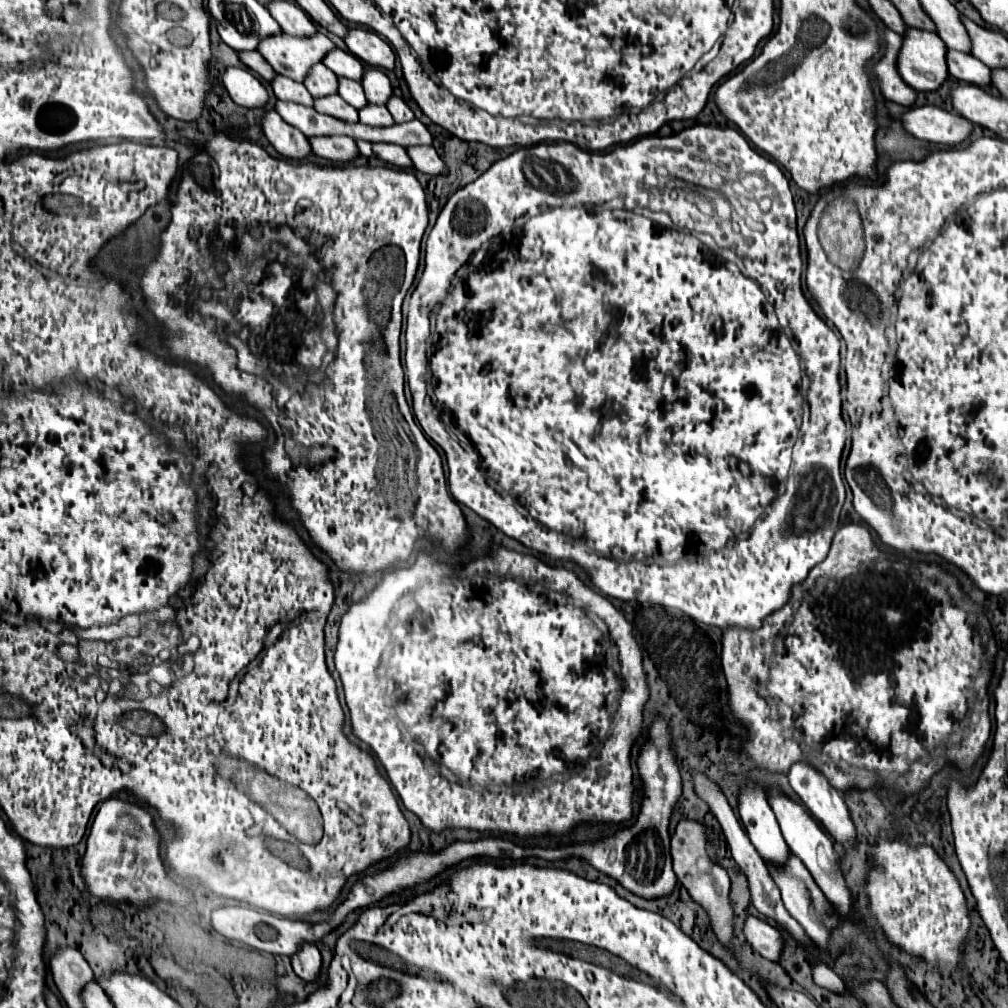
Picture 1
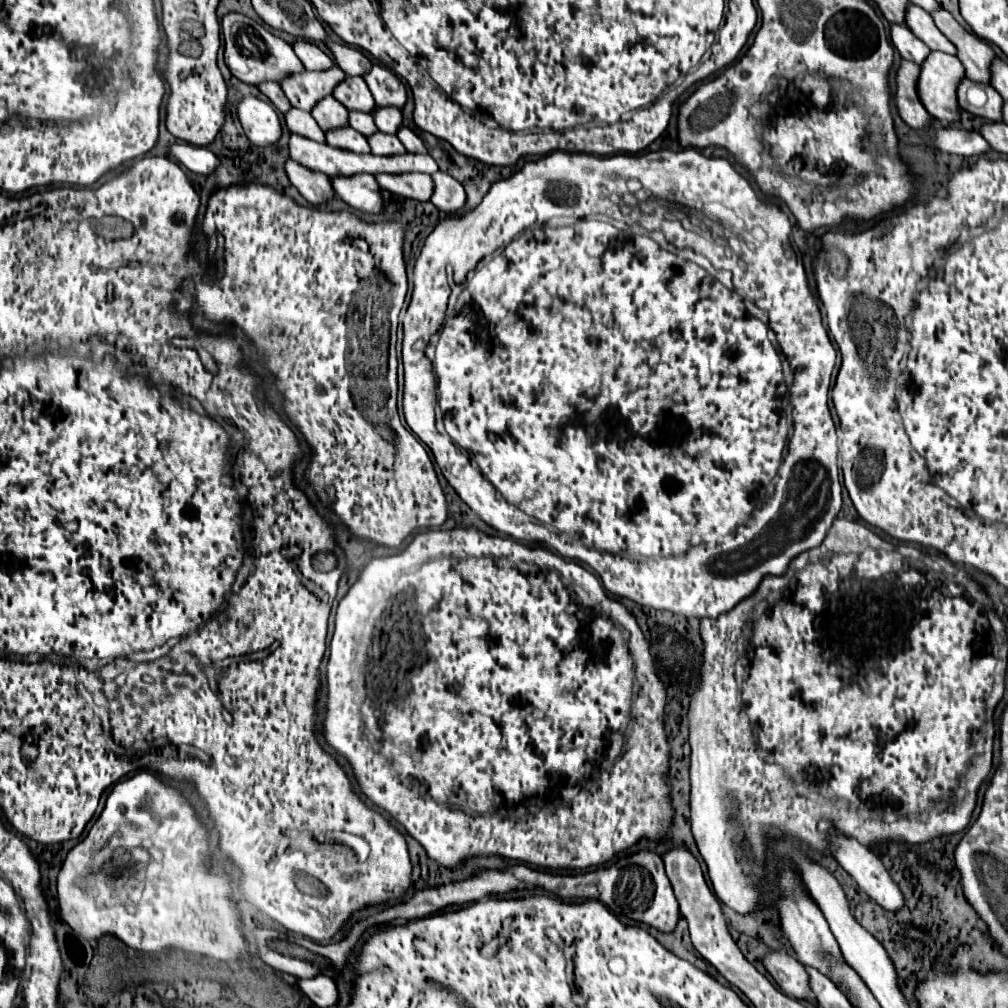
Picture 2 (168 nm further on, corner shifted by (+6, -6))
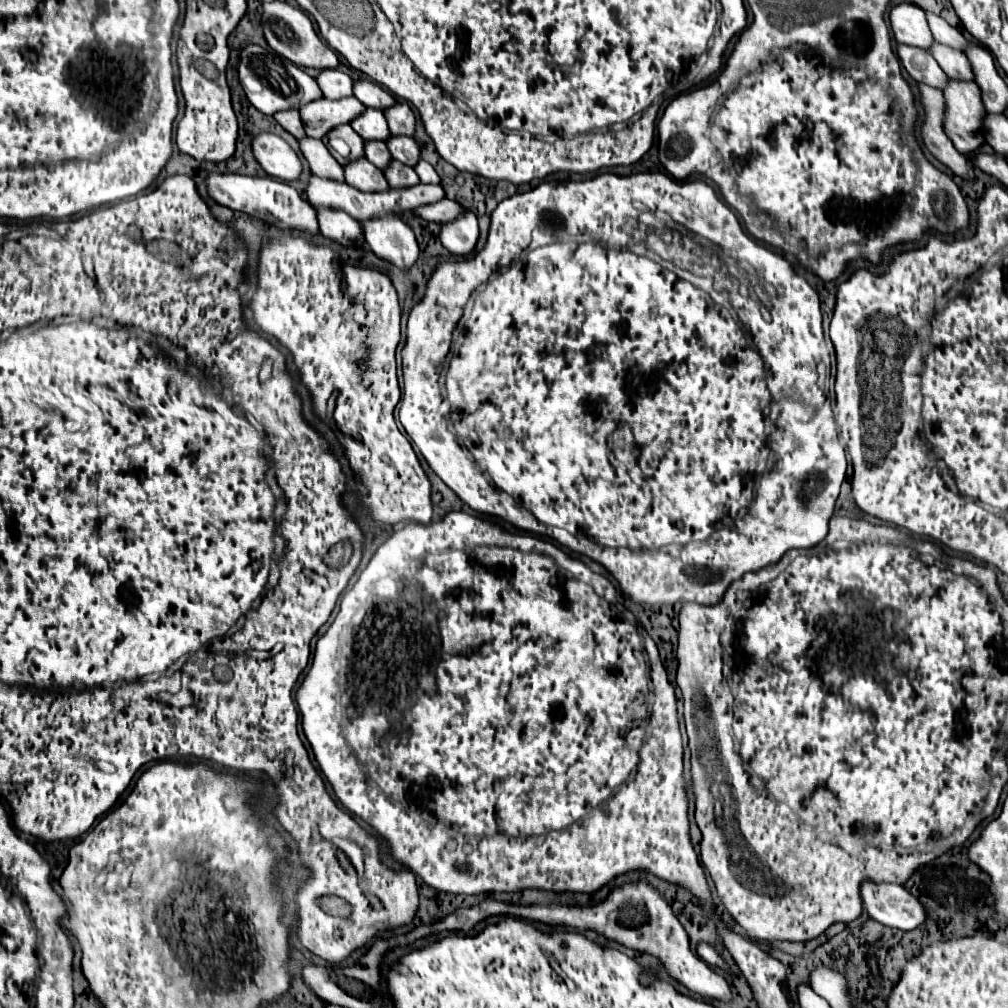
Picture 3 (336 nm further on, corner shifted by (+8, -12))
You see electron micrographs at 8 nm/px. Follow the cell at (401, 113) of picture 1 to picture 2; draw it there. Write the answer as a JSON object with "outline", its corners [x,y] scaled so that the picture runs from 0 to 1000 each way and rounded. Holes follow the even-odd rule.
{"outline":[[[396,125],[394,137],[400,141],[400,145],[402,145],[406,151],[422,151],[422,145],[420,145],[420,141],[416,139],[416,135],[414,135],[410,129],[406,129],[404,125]]]}

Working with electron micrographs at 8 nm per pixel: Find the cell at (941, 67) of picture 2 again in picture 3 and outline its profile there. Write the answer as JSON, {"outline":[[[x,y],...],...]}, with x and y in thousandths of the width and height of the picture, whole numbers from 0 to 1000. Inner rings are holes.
{"outline":[[[941,79],[936,93],[939,99],[939,135],[953,153],[967,153],[977,143],[977,135],[973,133],[973,113],[977,113],[977,105],[971,85],[967,81]]]}

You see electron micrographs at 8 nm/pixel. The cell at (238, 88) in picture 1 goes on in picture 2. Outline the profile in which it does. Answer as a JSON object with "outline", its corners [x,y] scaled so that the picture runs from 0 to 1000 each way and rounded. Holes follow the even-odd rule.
{"outline":[[[241,95],[235,103],[235,115],[245,137],[253,145],[265,145],[277,139],[279,121],[269,103],[257,99],[255,95]]]}

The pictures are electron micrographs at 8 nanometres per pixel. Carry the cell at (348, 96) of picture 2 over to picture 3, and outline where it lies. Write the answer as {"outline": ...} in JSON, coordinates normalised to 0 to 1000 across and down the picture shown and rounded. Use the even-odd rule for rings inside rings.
{"outline":[[[364,107],[356,117],[350,119],[348,127],[364,141],[368,139],[376,139],[382,141],[382,137],[386,137],[386,125],[382,121],[382,113],[378,109],[368,109]]]}

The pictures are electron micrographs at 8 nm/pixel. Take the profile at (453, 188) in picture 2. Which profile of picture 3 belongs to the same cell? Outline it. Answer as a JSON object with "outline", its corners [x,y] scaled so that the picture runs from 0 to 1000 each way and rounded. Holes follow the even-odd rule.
{"outline":[[[461,208],[459,216],[445,222],[438,222],[438,240],[445,250],[453,254],[465,254],[471,248],[473,238],[475,238],[473,216],[465,208]]]}

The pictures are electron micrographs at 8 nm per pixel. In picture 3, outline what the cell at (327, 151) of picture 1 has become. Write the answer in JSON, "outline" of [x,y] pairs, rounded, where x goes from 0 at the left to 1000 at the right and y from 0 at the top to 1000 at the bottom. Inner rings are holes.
{"outline":[[[394,214],[360,220],[360,230],[366,246],[374,256],[396,268],[408,268],[416,256],[416,244],[410,228]]]}

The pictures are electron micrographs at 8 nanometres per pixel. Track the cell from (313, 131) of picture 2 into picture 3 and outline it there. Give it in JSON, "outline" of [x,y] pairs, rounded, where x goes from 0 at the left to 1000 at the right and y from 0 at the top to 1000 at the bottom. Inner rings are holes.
{"outline":[[[301,137],[297,139],[299,151],[305,157],[309,171],[318,175],[318,177],[330,177],[330,179],[342,179],[340,175],[340,167],[336,165],[336,161],[326,153],[324,145],[318,139],[313,137]]]}

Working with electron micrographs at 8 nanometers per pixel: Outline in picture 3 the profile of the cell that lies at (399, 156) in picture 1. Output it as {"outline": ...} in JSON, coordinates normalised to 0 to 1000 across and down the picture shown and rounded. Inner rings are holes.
{"outline":[[[439,196],[438,200],[434,202],[426,202],[426,204],[420,204],[414,208],[414,214],[426,218],[426,220],[447,220],[449,216],[453,216],[453,212],[457,212],[457,208],[461,208],[455,200],[449,200],[449,198],[443,198]]]}

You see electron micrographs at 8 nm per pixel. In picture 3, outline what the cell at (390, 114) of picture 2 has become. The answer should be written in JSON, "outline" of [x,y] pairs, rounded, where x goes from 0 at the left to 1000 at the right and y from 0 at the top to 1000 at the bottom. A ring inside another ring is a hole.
{"outline":[[[388,135],[386,141],[386,151],[392,159],[396,161],[402,161],[402,165],[412,165],[418,155],[416,155],[416,143],[410,139],[410,137],[404,137],[404,135]]]}

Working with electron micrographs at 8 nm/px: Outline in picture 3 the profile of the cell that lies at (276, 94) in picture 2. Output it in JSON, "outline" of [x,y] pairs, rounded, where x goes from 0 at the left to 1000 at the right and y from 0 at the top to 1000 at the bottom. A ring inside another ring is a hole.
{"outline":[[[283,109],[283,111],[275,111],[273,119],[287,131],[291,133],[295,139],[303,137],[303,129],[301,129],[301,121],[295,109]]]}

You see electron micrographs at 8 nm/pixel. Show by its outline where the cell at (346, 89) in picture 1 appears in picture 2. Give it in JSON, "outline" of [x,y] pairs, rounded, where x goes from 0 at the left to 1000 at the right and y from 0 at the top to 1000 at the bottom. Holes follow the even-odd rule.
{"outline":[[[346,111],[346,123],[354,131],[358,131],[360,135],[366,135],[366,133],[374,131],[372,121],[370,121],[368,115],[364,115],[364,111]]]}

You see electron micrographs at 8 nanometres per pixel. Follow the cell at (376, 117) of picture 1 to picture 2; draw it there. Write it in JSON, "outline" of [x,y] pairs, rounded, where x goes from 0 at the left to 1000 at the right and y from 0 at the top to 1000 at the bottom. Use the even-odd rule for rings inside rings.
{"outline":[[[372,131],[372,135],[364,135],[364,141],[368,143],[368,151],[376,155],[386,155],[386,153],[398,153],[402,151],[400,143],[392,133],[382,133],[382,131]]]}

